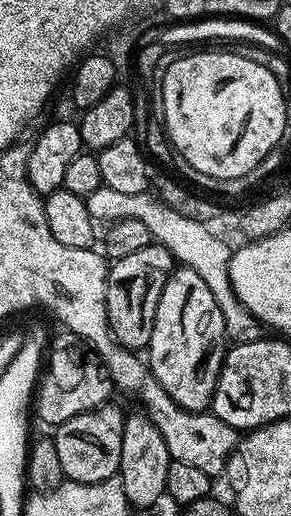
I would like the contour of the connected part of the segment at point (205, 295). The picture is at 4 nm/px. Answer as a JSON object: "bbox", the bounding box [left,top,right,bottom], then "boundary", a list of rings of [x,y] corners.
{"bbox":[148,265,227,411],"boundary":[[[179,265],[170,273],[164,292],[160,292],[160,304],[156,304],[156,320],[148,347],[150,371],[160,380],[160,388],[180,408],[209,411],[227,349],[226,325],[216,296],[212,296],[208,284],[190,266]]]}

